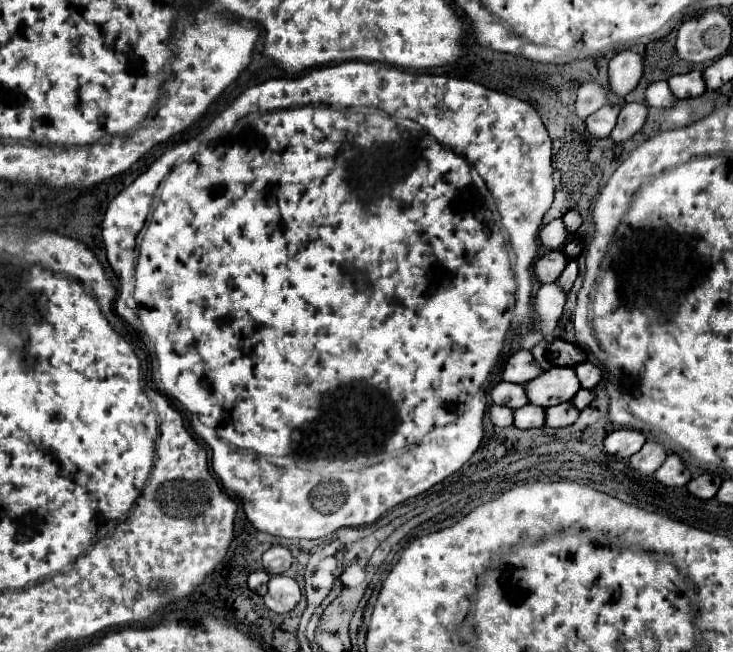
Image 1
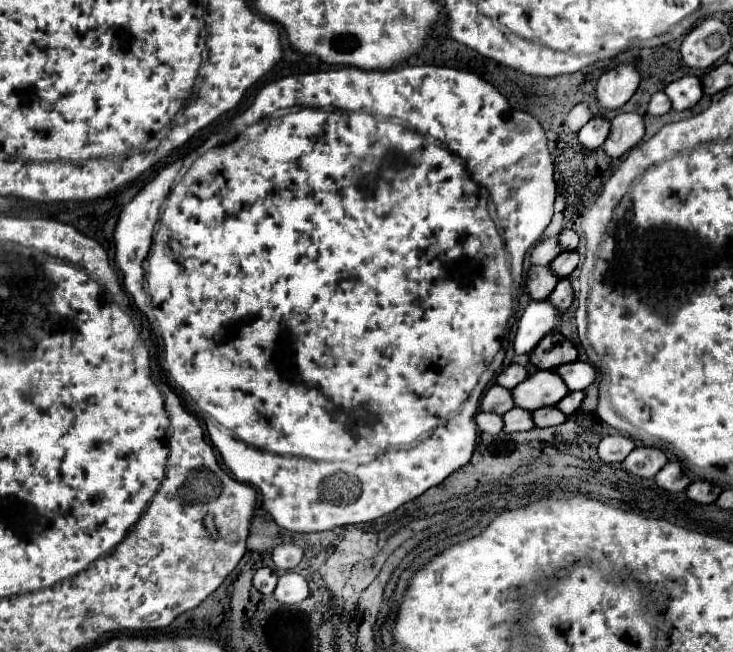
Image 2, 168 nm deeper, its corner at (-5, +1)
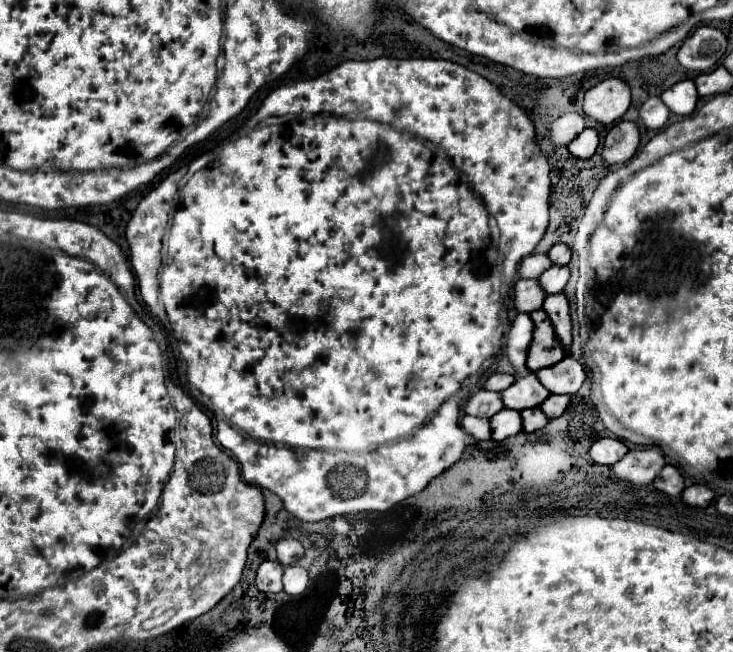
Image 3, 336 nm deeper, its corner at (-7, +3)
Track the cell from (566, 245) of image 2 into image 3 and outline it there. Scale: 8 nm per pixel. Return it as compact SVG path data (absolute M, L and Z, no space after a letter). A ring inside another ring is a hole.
M558 242L558 244L554 244L554 246L550 248L548 256L550 256L550 260L552 260L554 264L560 264L560 266L562 266L562 264L568 264L568 262L570 262L570 258L572 258L572 250L570 250L568 244Z

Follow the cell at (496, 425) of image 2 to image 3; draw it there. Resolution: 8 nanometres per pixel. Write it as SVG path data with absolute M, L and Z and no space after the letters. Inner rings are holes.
M464 416L462 418L462 428L472 434L478 440L490 440L492 436L492 428L490 428L490 420L486 418L476 418L476 416Z

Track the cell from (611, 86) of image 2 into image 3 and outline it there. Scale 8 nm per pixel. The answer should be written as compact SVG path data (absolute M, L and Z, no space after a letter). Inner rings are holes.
M606 78L584 96L584 114L610 126L618 122L630 106L630 86L622 78Z

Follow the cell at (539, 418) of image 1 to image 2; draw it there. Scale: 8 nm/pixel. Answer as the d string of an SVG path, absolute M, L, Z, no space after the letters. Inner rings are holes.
M512 408L510 412L506 412L502 416L502 420L504 420L502 432L506 432L506 434L510 434L510 432L526 432L526 430L534 428L534 422L530 420L530 412L526 412L522 408Z

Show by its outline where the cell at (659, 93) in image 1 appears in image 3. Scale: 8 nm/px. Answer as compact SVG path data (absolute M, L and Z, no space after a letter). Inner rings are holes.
M652 96L652 98L648 98L640 106L640 122L648 130L660 130L660 128L664 128L666 122L668 122L668 118L670 118L670 110L660 100L660 96Z

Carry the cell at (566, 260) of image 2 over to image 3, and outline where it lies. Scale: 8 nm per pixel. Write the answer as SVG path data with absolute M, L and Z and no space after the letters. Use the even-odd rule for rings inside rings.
M550 266L538 280L542 284L542 288L546 290L546 294L556 294L562 292L566 282L570 278L570 266Z

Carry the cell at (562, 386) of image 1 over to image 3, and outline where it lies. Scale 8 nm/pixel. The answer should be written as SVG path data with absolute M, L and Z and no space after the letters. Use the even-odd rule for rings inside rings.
M530 372L524 378L516 378L516 382L502 392L504 406L510 410L518 410L518 412L528 408L524 404L540 406L540 402L544 402L544 398L548 398L548 396L550 396L550 392L544 390L544 386L540 384L540 380L536 378L534 372Z

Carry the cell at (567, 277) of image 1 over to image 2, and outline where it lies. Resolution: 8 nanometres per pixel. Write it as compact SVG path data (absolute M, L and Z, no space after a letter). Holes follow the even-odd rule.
M566 278L566 280L560 280L560 282L556 284L552 296L550 296L550 304L556 306L558 314L564 314L564 312L570 308L570 304L572 304L572 296L574 296L574 292L572 292L570 280L568 280L568 278Z

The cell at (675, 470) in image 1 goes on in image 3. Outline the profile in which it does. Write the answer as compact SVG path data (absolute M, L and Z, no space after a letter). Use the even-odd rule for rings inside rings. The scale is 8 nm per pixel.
M664 466L658 474L658 478L652 482L658 490L666 492L668 496L678 496L684 490L684 478L680 476L680 472L674 466Z

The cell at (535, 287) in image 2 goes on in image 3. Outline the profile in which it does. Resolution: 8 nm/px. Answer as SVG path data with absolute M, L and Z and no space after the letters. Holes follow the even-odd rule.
M536 278L518 280L514 294L516 294L516 308L520 312L528 312L528 314L542 308L542 302L546 298L546 292Z

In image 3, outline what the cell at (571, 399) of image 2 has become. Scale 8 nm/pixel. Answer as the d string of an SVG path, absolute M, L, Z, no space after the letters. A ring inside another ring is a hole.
M552 394L552 398L546 398L540 408L542 408L542 412L544 412L548 418L558 418L558 416L564 414L564 410L568 408L568 402L570 402L570 396Z

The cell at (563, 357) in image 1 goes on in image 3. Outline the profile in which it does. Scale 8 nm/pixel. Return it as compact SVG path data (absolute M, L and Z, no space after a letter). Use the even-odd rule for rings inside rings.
M544 310L532 312L530 318L534 320L534 338L532 338L532 344L528 350L526 366L532 372L536 372L540 368L554 366L556 362L560 362L566 356L566 350L560 346L556 334L554 334L554 326L550 324L550 318Z

